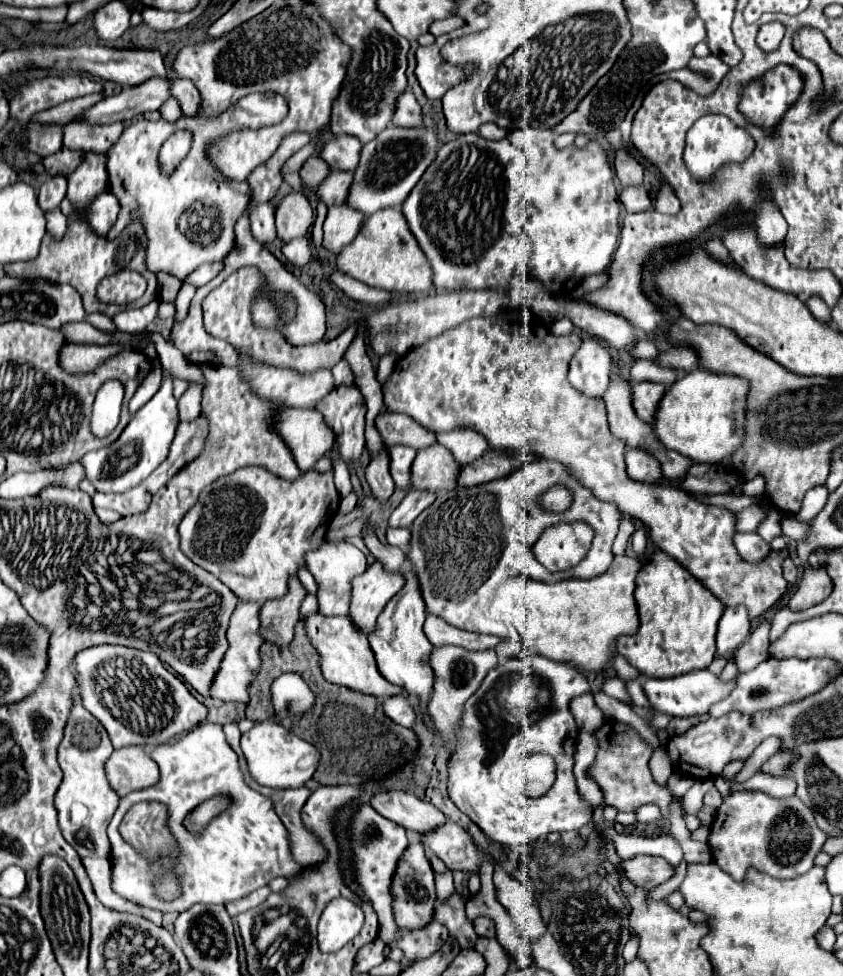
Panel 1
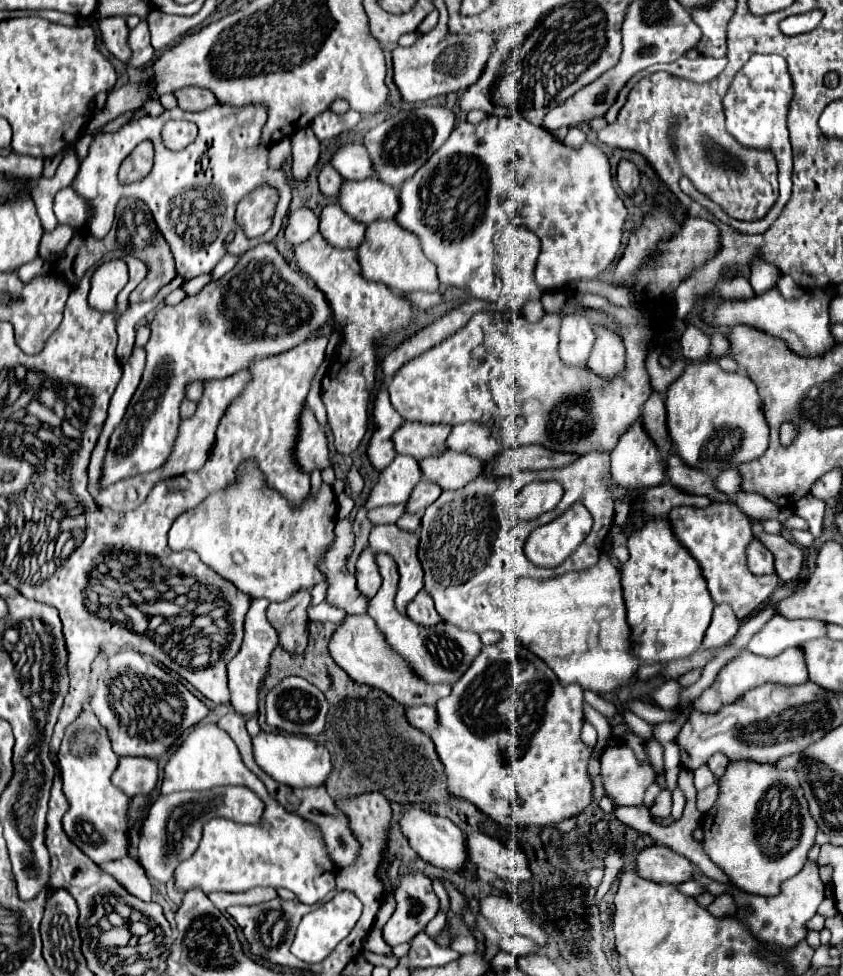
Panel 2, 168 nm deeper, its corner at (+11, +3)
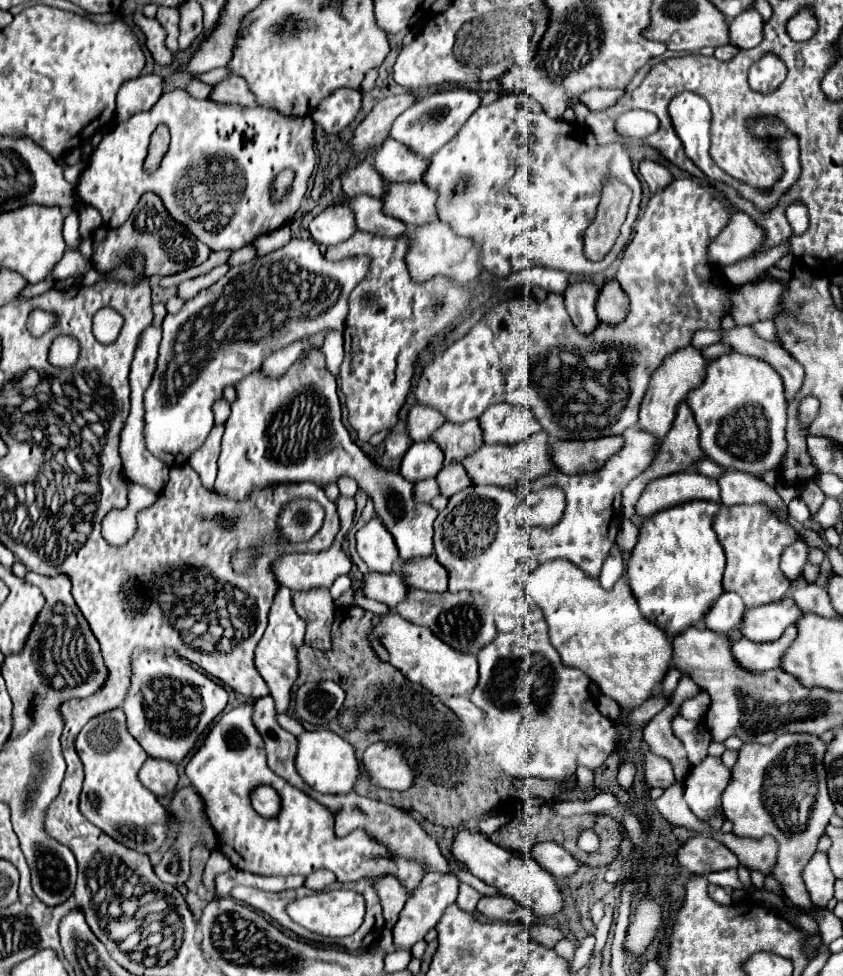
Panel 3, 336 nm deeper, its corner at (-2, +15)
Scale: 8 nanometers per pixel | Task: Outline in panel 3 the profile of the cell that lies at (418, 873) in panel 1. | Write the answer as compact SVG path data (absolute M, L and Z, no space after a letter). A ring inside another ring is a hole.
M428 872L422 880L422 884L416 888L416 892L410 896L410 900L406 902L404 910L400 912L400 918L396 922L396 926L392 928L392 936L394 936L394 946L398 950L410 950L418 940L422 940L426 936L428 930L432 930L444 910L456 900L458 896L458 886L460 886L460 880L458 876L454 874L442 874L442 872Z

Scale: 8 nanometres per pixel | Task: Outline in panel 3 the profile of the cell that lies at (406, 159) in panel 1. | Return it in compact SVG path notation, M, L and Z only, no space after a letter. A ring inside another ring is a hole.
M458 88L458 90L434 92L430 96L424 96L422 100L418 100L418 104L414 104L412 108L408 108L404 114L398 116L390 136L406 144L410 150L422 154L424 158L430 158L434 156L434 152L438 152L446 142L450 142L458 134L458 128L466 124L466 120L474 114L478 106L480 106L480 96L470 90Z

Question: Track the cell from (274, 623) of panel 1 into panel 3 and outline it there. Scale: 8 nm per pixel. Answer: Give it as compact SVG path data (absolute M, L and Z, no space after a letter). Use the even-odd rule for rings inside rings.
M326 588L294 592L294 608L306 620L306 644L318 650L330 650L330 628L334 622L334 600Z

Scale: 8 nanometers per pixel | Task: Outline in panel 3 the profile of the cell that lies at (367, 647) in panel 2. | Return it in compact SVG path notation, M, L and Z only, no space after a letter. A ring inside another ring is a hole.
M390 612L380 618L380 624L370 636L370 642L374 644L372 648L382 660L396 666L410 682L424 686L436 696L442 696L442 700L468 694L472 692L474 684L478 684L478 660L474 654L464 654L450 648L446 642L438 640L438 636L434 636L428 628L402 620L398 612Z

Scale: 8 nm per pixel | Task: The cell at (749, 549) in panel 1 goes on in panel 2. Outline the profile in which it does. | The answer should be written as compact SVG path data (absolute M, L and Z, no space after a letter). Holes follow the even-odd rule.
M753 538L749 548L745 550L747 554L747 566L753 574L761 576L761 574L773 574L773 556L771 552L761 544L761 540Z

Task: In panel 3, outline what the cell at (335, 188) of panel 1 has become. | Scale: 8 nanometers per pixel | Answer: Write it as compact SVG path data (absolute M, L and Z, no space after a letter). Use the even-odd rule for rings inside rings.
M390 182L388 194L382 200L384 212L388 216L396 216L410 228L438 220L436 210L438 194L426 184L422 186L422 182L404 182L404 184Z

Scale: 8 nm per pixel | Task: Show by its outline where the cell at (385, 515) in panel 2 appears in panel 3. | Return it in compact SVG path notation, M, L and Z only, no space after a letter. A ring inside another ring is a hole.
M426 478L422 482L416 482L414 498L420 502L430 502L434 496L438 496L438 482L436 478Z

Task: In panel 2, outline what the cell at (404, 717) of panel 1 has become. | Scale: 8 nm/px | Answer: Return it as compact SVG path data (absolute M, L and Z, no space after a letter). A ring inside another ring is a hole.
M415 706L415 708L405 708L405 718L409 724L419 728L421 732L433 732L437 728L437 712L433 706Z

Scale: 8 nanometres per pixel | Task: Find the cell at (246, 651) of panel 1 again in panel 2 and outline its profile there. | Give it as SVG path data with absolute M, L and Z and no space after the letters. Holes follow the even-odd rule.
M253 600L253 604L249 606L249 612L245 614L245 636L243 636L241 648L239 648L237 656L233 660L229 660L229 664L227 664L227 678L229 678L229 692L231 692L229 704L239 714L257 714L259 684L265 678L269 654L277 646L277 632L265 618L267 606L269 606L269 600Z

